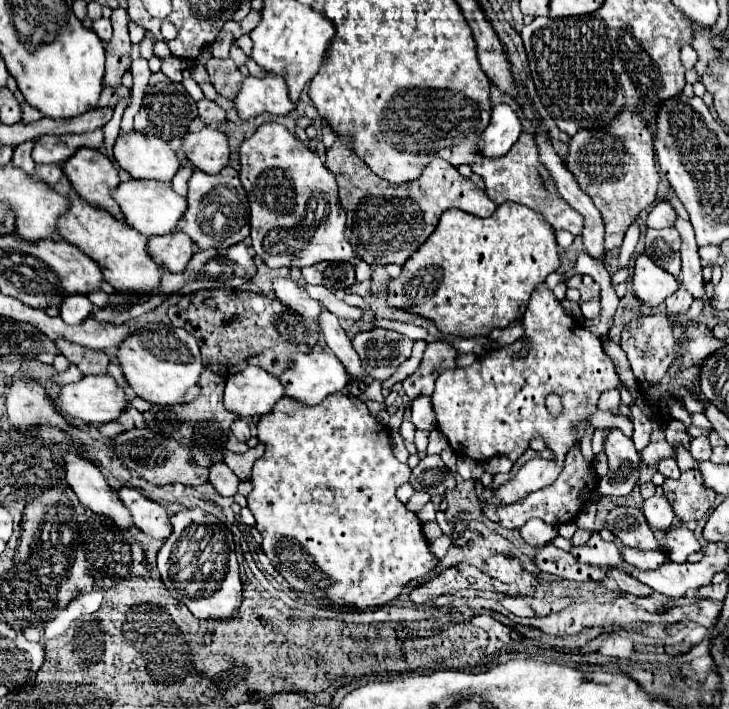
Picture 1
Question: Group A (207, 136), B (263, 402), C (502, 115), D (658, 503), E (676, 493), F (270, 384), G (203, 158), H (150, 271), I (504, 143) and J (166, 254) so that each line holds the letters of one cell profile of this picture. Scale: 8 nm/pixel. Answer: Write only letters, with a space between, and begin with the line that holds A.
A G
B F
C I
D
E
H
J

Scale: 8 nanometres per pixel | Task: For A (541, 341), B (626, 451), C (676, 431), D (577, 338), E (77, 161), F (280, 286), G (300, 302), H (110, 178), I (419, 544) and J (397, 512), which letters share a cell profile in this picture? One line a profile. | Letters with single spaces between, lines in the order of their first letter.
A D
B
C
E H
F G
I J

